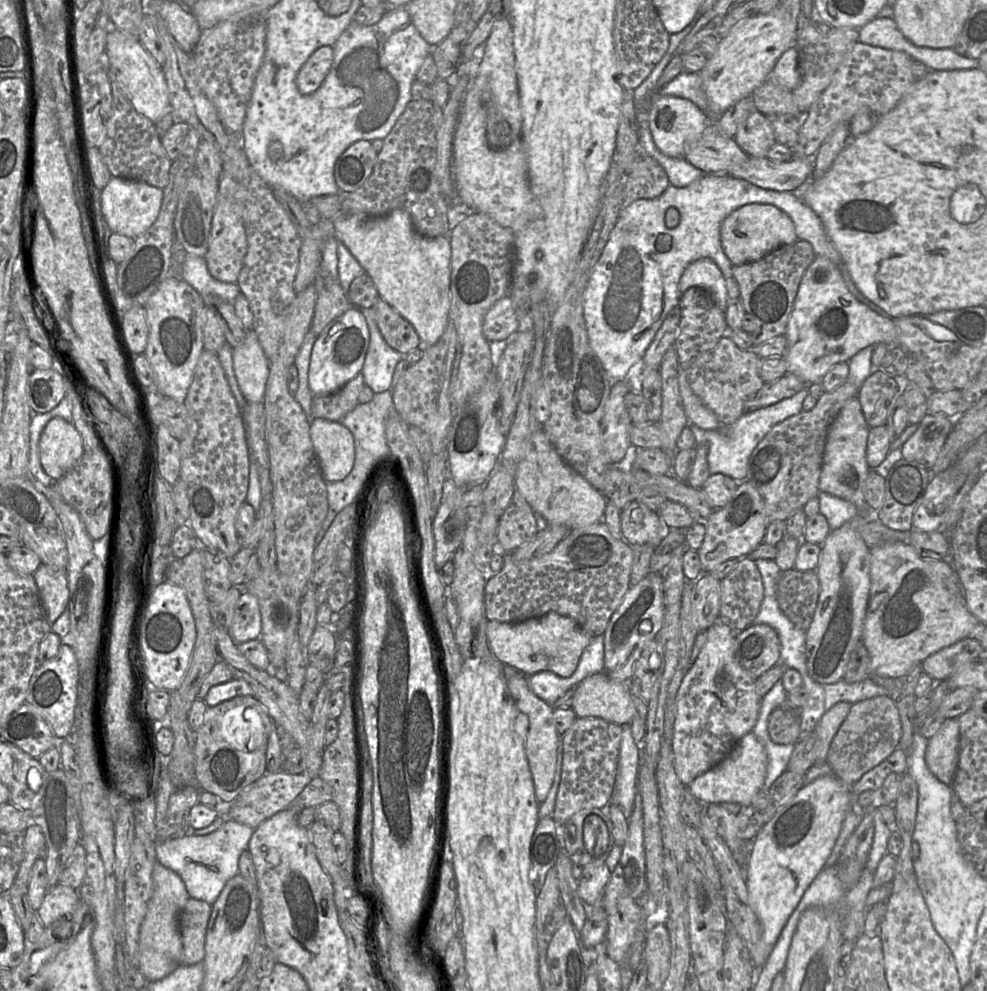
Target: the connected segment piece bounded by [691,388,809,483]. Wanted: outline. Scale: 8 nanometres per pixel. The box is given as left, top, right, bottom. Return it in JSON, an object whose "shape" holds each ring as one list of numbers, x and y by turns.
{"shape":[[804,388,792,397,786,398,773,405,754,411,746,411,735,422,722,425,716,430,705,430,698,426,691,425,696,443,707,443,708,445,707,460,710,474,721,473,740,483,746,481,748,462,757,445,776,425,801,413,803,401,808,395,808,389]]}

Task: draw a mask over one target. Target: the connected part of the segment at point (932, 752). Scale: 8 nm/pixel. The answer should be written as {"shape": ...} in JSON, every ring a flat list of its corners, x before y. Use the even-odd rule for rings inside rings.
{"shape":[[957,718,946,719,928,741,926,762,941,782,952,785,959,759,960,732]]}

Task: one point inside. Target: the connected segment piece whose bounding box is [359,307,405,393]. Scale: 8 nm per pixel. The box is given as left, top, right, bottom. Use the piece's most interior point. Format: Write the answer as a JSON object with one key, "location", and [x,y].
{"location":[380,362]}

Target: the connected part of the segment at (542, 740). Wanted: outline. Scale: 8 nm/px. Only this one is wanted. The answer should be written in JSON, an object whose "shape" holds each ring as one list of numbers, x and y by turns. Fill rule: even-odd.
{"shape":[[518,673,515,676,506,678,508,691,517,707,515,719,515,730,524,741,525,753,532,774,535,796,539,803,542,803,552,786,557,763,557,748,559,734,552,723,554,709,530,689,527,676]]}

